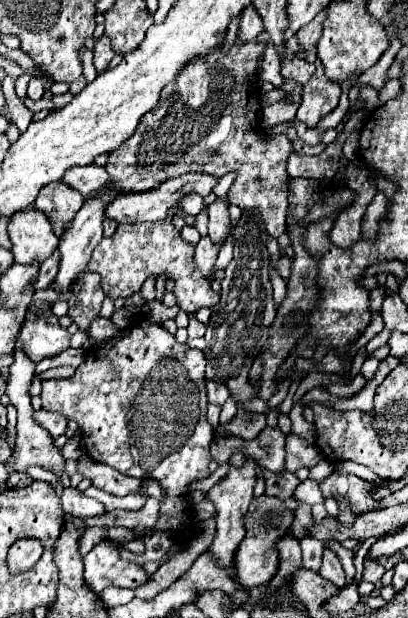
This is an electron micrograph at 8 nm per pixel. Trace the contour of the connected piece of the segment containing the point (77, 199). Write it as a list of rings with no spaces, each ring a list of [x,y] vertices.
[[[54,181],[40,189],[34,205],[36,209],[44,211],[48,219],[52,219],[52,223],[56,223],[56,235],[60,237],[64,231],[64,225],[68,225],[68,221],[74,219],[82,203],[84,203],[84,197],[76,189],[72,189],[64,181]]]

